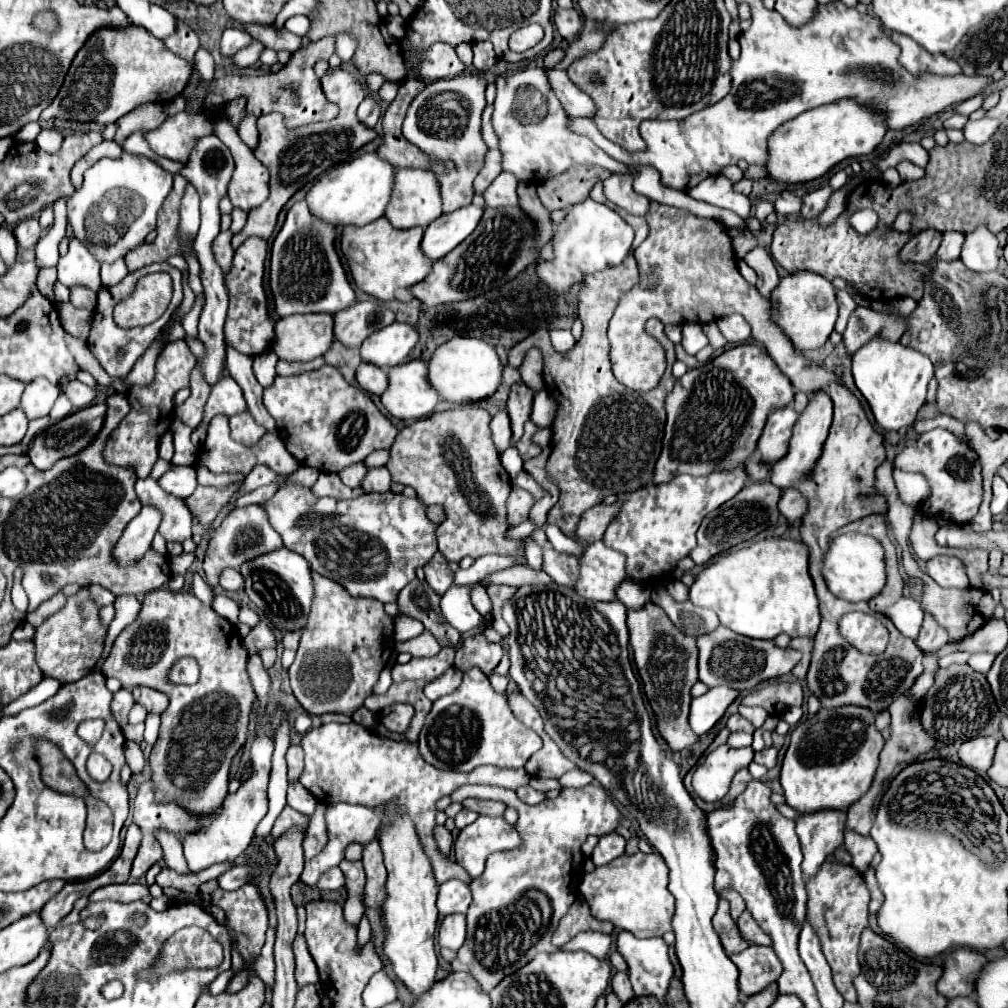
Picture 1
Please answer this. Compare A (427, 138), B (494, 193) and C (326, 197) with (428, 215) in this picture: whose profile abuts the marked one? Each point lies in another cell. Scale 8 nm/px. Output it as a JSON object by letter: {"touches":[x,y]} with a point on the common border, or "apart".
{"A":{"touches":[440,187]},"B":"apart","C":{"touches":[392,192]}}

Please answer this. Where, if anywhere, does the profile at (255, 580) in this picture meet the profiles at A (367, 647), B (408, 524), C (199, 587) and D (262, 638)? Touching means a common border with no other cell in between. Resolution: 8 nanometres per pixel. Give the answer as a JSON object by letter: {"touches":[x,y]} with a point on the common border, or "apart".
{"A":{"touches":[310,600]},"B":{"touches":[299,555]},"C":"apart","D":{"touches":[267,621]}}

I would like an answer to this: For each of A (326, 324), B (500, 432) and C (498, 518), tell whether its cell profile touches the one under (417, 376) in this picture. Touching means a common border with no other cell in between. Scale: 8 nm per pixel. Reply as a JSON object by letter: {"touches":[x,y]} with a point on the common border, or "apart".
{"A":"apart","B":"apart","C":{"touches":[420,418]}}

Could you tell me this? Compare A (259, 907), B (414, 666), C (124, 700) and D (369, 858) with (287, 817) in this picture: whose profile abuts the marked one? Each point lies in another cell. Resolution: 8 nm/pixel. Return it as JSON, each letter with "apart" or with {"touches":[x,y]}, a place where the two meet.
{"A":"apart","B":"apart","C":"apart","D":"apart"}

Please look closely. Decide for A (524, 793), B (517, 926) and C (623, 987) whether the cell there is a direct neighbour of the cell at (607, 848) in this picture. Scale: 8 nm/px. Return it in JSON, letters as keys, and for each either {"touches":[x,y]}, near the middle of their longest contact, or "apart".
{"A":"apart","B":{"touches":[606,833]},"C":"apart"}

